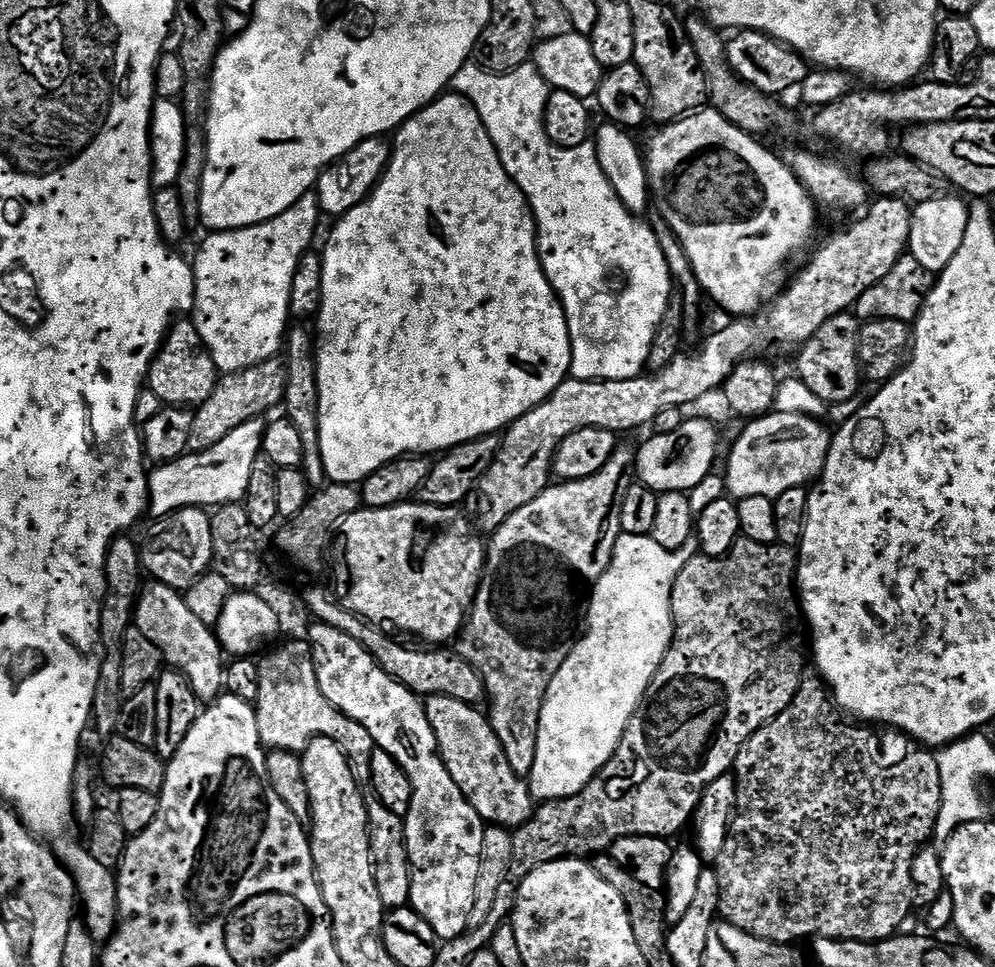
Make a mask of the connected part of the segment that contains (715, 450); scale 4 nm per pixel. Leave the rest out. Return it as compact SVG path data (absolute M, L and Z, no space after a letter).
M685 419L684 425L677 432L662 432L653 435L653 440L648 440L644 445L639 445L636 453L635 475L639 483L646 488L651 488L657 494L666 492L691 493L691 488L696 488L712 472L712 467L716 464L716 455L720 452L720 436L716 433L716 428L708 420Z

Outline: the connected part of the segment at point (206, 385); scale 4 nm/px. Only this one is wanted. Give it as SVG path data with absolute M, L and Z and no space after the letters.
M179 319L169 331L168 339L148 371L147 387L158 394L165 405L199 406L212 397L217 383L218 369L210 350L202 342L202 334L191 319Z

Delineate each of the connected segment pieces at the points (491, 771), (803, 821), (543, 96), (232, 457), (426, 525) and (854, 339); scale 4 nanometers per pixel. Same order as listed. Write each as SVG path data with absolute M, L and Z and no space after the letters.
M430 696L424 700L426 718L430 718L430 730L438 738L438 750L450 778L458 782L458 790L478 810L478 814L489 825L515 830L521 828L534 811L532 792L528 781L519 776L506 758L506 750L494 734L491 719L479 711L477 705L458 702L449 696Z
M808 674L800 683L798 694L794 694L790 706L778 714L778 718L762 726L742 746L734 765L734 775L737 813L732 818L726 846L722 846L722 854L714 865L718 874L723 923L738 926L738 930L754 938L785 946L795 945L795 940L804 940L807 936L822 940L857 940L870 944L877 940L890 940L903 929L900 927L904 919L914 912L911 872L915 856L933 839L942 806L942 778L935 751L899 730L877 730L860 722L849 722L834 703L823 679L819 675Z
M469 62L462 66L462 70L458 70L458 74L454 74L450 88L455 95L465 96L474 106L474 110L478 110L478 118L482 118L482 126L486 126L486 130L490 134L490 142L494 142L494 146L502 158L502 166L506 166L506 174L515 182L518 190L522 190L522 194L534 214L541 264L548 280L552 283L552 288L560 297L560 304L564 307L564 313L568 318L568 328L572 334L571 375L580 378L587 373L589 377L597 380L629 380L635 376L645 375L647 368L644 367L650 364L652 360L656 335L660 332L666 317L669 315L668 303L672 300L672 288L674 289L674 281L670 274L670 266L666 262L666 254L662 254L662 246L658 242L654 230L651 226L646 226L645 221L643 224L640 221L643 219L637 218L622 202L622 198L618 198L618 194L614 194L614 186L610 186L610 178L606 178L606 174L602 174L602 166L598 162L595 147L563 148L555 144L550 138L546 123L550 89L540 71L536 69L535 63L523 64L512 72L490 72L479 63Z
M263 419L251 420L205 452L192 452L181 460L153 467L148 478L151 515L167 518L184 508L219 510L226 504L241 503L248 495L254 466L262 456L265 427Z
M409 502L406 504L395 504L394 506L390 506L389 508L365 508L361 506L356 512L351 512L348 516L345 516L342 521L342 532L344 528L344 560L348 563L348 572L352 575L352 589L348 592L348 600L346 599L346 607L350 609L350 611L356 613L356 615L361 616L362 619L367 620L370 624L375 624L377 628L382 632L387 632L389 634L399 634L401 637L412 635L417 636L420 640L429 640L429 645L432 646L444 646L447 640L455 641L457 637L459 637L471 611L472 611L472 603L476 600L476 592L480 589L480 582L484 579L484 562L486 559L486 540L483 535L478 531L477 525L475 523L472 524L468 521L468 516L461 510L459 507L454 508L439 508L438 506L434 506L433 504L421 504L419 502Z
M846 311L840 316L830 318L826 326L822 326L817 332L804 343L799 349L800 361L796 368L798 378L818 396L827 401L829 405L848 404L860 392L860 368L862 372L862 343L861 343L862 321L859 316L851 311Z

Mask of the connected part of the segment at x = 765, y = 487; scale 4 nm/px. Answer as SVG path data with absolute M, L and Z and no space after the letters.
M773 411L749 424L752 425L741 434L732 452L732 465L728 468L729 497L737 501L746 498L776 500L803 484L819 481L824 475L834 436L820 425L819 419Z

